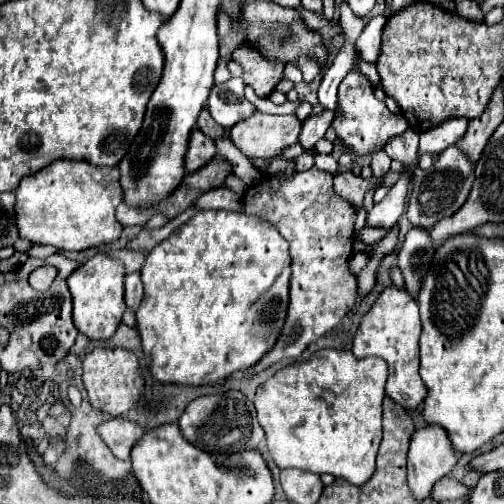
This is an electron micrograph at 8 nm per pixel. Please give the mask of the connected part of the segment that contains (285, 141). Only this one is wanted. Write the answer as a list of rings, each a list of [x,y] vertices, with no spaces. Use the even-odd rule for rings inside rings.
[[[254,112],[248,120],[230,128],[230,140],[252,158],[274,158],[284,148],[298,142],[300,120],[296,116],[276,116]]]

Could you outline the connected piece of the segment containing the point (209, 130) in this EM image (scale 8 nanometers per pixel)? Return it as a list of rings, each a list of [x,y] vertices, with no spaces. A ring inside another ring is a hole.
[[[204,108],[202,112],[200,112],[200,118],[198,118],[198,128],[206,134],[206,136],[210,136],[210,138],[222,138],[222,136],[226,136],[226,130],[224,128],[220,128],[214,120],[212,120],[212,116],[210,116],[210,112],[208,112],[208,108]]]

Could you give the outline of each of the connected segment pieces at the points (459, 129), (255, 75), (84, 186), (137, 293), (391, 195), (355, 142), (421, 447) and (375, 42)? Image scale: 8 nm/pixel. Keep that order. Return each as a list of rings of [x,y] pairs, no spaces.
[[[456,116],[456,120],[444,120],[444,124],[432,128],[432,132],[422,132],[416,158],[420,158],[426,152],[436,156],[444,152],[444,148],[456,144],[468,130],[468,122],[470,120],[464,120],[464,116]]]
[[[248,44],[238,46],[232,52],[232,60],[236,60],[244,68],[242,78],[254,88],[258,97],[268,97],[282,80],[284,64],[280,64],[278,60],[264,60],[264,56],[260,56],[260,52],[256,52],[256,48]]]
[[[60,158],[36,174],[20,180],[16,188],[16,226],[20,238],[32,244],[50,244],[58,250],[80,252],[92,246],[102,246],[118,240],[122,226],[114,218],[114,208],[120,204],[122,188],[118,184],[118,168],[92,166],[84,160]]]
[[[132,272],[126,276],[126,294],[124,294],[126,306],[136,312],[140,302],[142,302],[142,282],[140,282],[140,272]]]
[[[404,166],[402,170],[402,178],[390,188],[390,192],[386,194],[386,198],[378,204],[374,204],[372,212],[368,214],[368,226],[376,228],[392,228],[398,218],[404,214],[406,210],[406,196],[408,196],[408,184],[412,180],[412,168]]]
[[[350,72],[342,80],[338,88],[338,100],[340,100],[340,110],[336,112],[332,126],[336,128],[336,136],[342,140],[344,148],[356,154],[370,154],[374,150],[380,150],[390,138],[400,136],[408,128],[408,122],[404,120],[404,116],[394,116],[384,102],[374,98],[372,84],[360,72]]]
[[[422,426],[412,434],[408,450],[408,484],[416,498],[430,498],[436,480],[456,464],[456,450],[444,428]]]
[[[376,14],[364,26],[362,34],[356,41],[356,50],[362,60],[366,60],[366,62],[376,62],[378,60],[380,36],[382,36],[384,24],[386,24],[386,16],[384,14]]]

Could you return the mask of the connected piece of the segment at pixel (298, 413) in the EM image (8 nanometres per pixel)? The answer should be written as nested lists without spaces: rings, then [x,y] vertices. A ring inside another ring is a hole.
[[[324,348],[306,362],[294,362],[268,378],[254,396],[258,422],[266,432],[268,452],[278,468],[298,468],[314,474],[332,474],[352,484],[364,484],[374,474],[382,440],[382,400],[388,368],[380,358],[354,358],[348,350]]]

